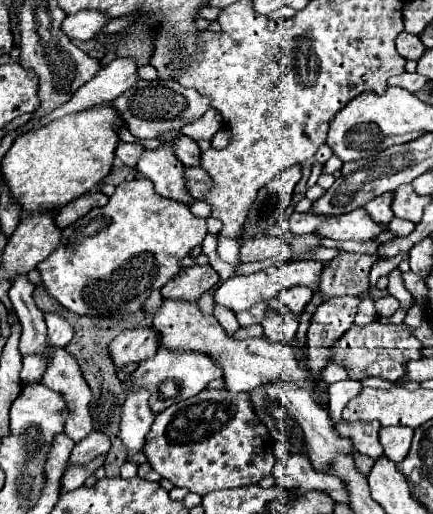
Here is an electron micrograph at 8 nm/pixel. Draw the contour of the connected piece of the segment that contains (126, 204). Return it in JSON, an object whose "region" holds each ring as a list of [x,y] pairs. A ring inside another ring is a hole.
{"region":[[[133,179],[121,183],[109,197],[109,203],[105,207],[91,209],[85,217],[81,217],[81,221],[65,227],[59,247],[35,269],[41,275],[41,285],[45,287],[45,291],[55,297],[65,309],[95,319],[119,319],[143,309],[151,291],[161,289],[183,269],[181,259],[187,257],[193,247],[201,245],[205,235],[207,221],[203,217],[195,217],[181,201],[157,195],[149,179]]]}

